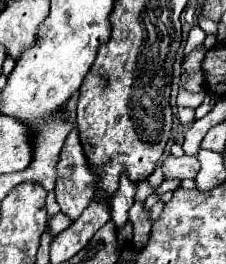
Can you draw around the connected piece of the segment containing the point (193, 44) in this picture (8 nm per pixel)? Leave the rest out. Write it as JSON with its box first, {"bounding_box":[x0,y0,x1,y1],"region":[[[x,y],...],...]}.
{"bounding_box":[185,26,205,54],"region":[[[193,26],[191,28],[191,32],[189,32],[189,38],[187,38],[187,46],[185,46],[185,54],[189,54],[191,50],[195,50],[197,46],[201,46],[203,44],[203,40],[205,40],[205,32],[199,28],[199,26]]]}

